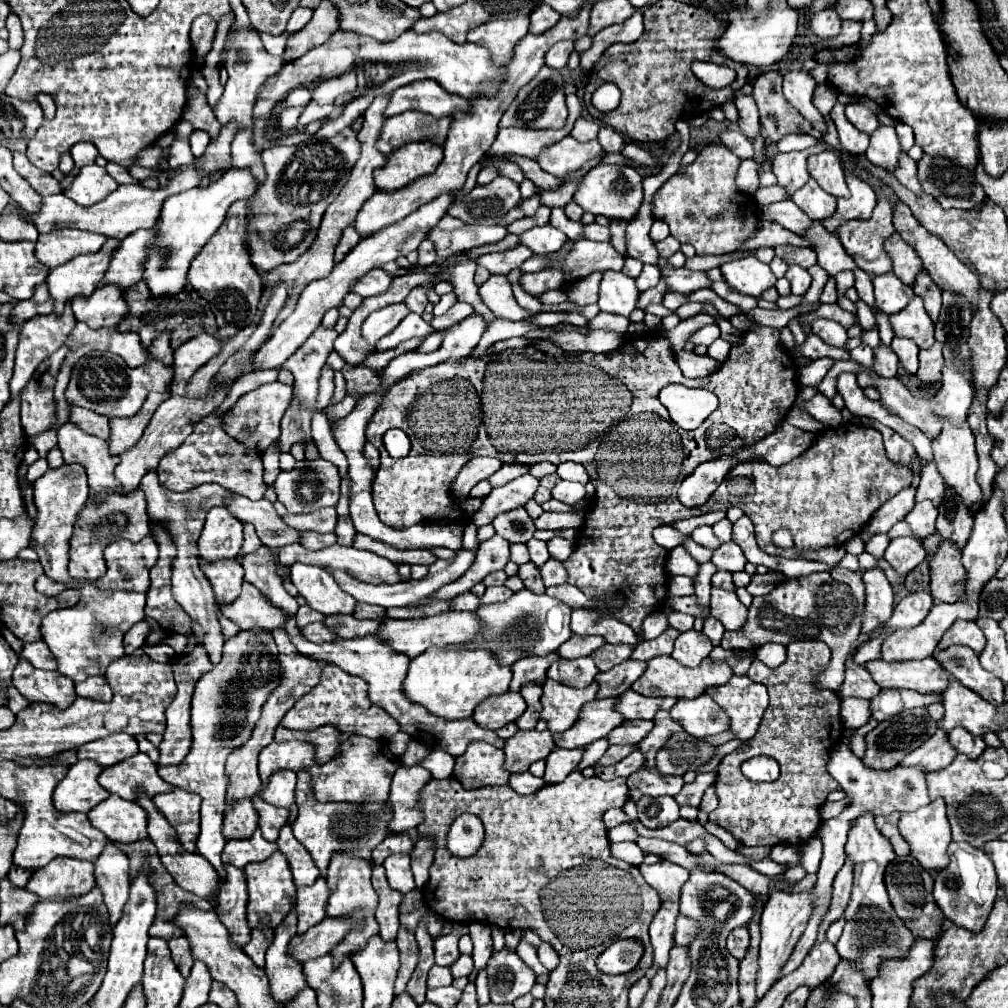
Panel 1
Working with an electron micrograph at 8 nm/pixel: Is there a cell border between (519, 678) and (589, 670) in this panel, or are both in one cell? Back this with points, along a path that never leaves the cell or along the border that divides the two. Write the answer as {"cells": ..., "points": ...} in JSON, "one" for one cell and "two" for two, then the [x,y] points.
{"cells":"two","points":[[547,678],[548,668],[561,657]]}

